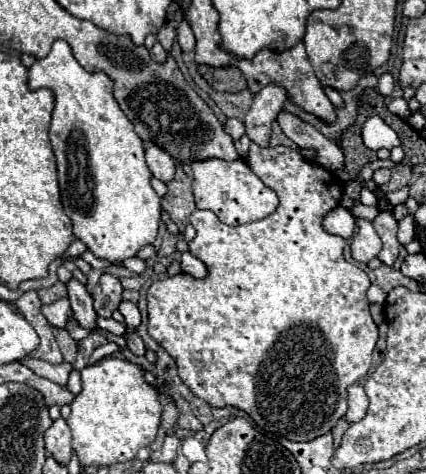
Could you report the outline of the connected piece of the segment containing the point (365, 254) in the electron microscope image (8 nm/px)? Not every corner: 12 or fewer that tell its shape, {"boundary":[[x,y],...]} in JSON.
{"boundary":[[356,218],[351,240],[355,262],[367,264],[381,250],[371,222]]}

